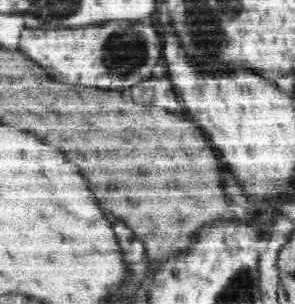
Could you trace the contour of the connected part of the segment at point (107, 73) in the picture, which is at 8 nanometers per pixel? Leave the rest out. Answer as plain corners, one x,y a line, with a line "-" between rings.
114,21
102,23
102,27
92,25
76,29
60,27
52,31
28,27
22,33
20,51
36,61
56,83
122,91
152,77
152,69
162,57
162,39
152,27
140,21

